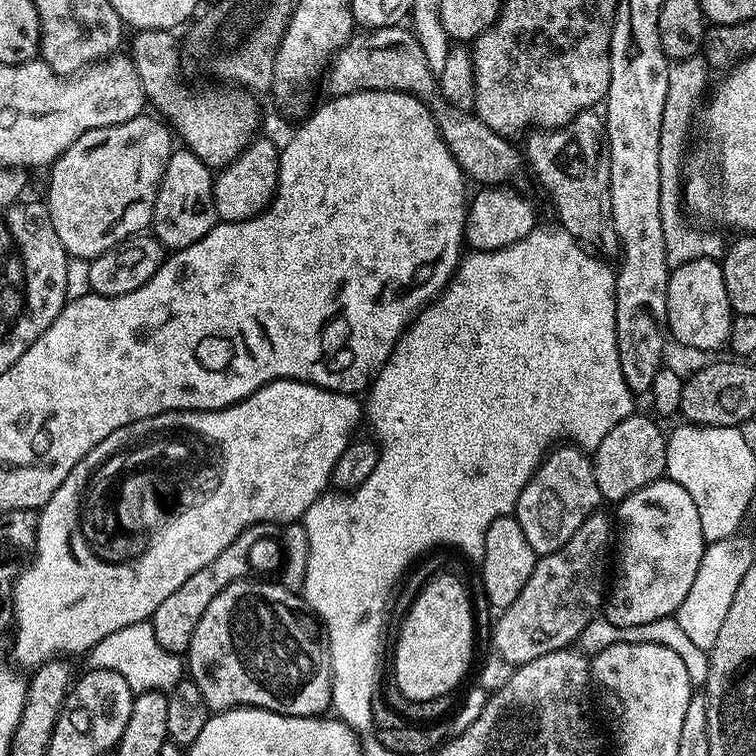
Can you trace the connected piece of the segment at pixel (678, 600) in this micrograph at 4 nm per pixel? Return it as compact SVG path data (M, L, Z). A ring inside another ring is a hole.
M661 478L653 484L642 486L625 500L619 501L616 516L620 519L618 540L620 545L614 548L614 568L616 564L616 585L611 585L602 608L602 616L614 626L641 626L654 622L658 618L671 616L682 606L682 598L690 594L690 585L694 583L694 574L698 574L698 566L702 562L702 554L706 541L702 534L702 521L698 518L698 510L694 502L678 482Z

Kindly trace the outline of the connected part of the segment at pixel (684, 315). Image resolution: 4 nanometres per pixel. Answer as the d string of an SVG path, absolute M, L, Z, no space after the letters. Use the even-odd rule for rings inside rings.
M694 260L671 269L668 278L667 331L680 344L697 348L700 352L712 352L724 348L733 318L732 303L726 294L724 269L714 266L710 260Z

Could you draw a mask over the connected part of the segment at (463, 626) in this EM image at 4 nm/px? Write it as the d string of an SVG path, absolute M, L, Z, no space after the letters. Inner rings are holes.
M436 576L416 597L412 600L412 605L408 608L408 613L404 616L404 621L400 624L400 637L396 640L396 661L393 662L392 668L396 671L394 682L398 690L406 698L415 700L429 700L455 693L455 688L464 680L464 675L468 672L468 667L472 664L472 600L468 597L468 592L464 589L464 584L456 576Z

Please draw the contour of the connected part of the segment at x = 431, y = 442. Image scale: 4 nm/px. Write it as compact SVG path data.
M537 226L530 234L526 234L526 238L505 248L489 252L469 251L461 259L447 288L415 316L412 323L404 329L400 341L392 347L390 358L366 392L366 424L372 427L371 435L378 445L379 453L374 474L367 476L352 492L318 497L302 517L306 538L310 538L310 558L306 562L306 582L302 599L326 633L328 661L332 671L330 708L335 719L348 724L353 730L368 728L372 724L372 695L375 692L377 695L378 692L376 675L380 672L380 631L384 628L384 607L388 604L388 595L391 594L396 579L407 570L408 563L418 559L427 548L436 548L439 544L449 544L462 555L469 556L472 562L478 562L484 556L484 539L490 522L494 522L494 518L499 516L511 516L515 513L516 499L520 497L524 483L531 478L553 445L567 442L577 448L594 450L600 445L602 438L610 434L608 380L612 380L612 368L616 368L618 361L614 322L615 297L616 273L607 259L593 254L562 227Z

